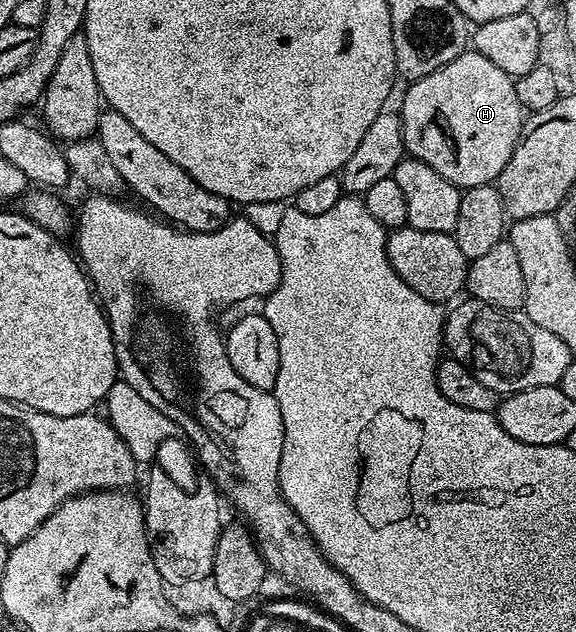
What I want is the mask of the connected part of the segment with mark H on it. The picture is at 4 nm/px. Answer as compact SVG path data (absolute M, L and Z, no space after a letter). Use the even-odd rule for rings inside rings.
M468 50L433 74L414 81L408 88L411 89L403 96L401 111L406 155L433 166L441 178L453 182L460 190L498 181L501 170L505 170L513 150L519 144L525 123L525 109L517 102L512 76L505 74L501 66L493 66L493 62L489 62L489 58L480 52Z

